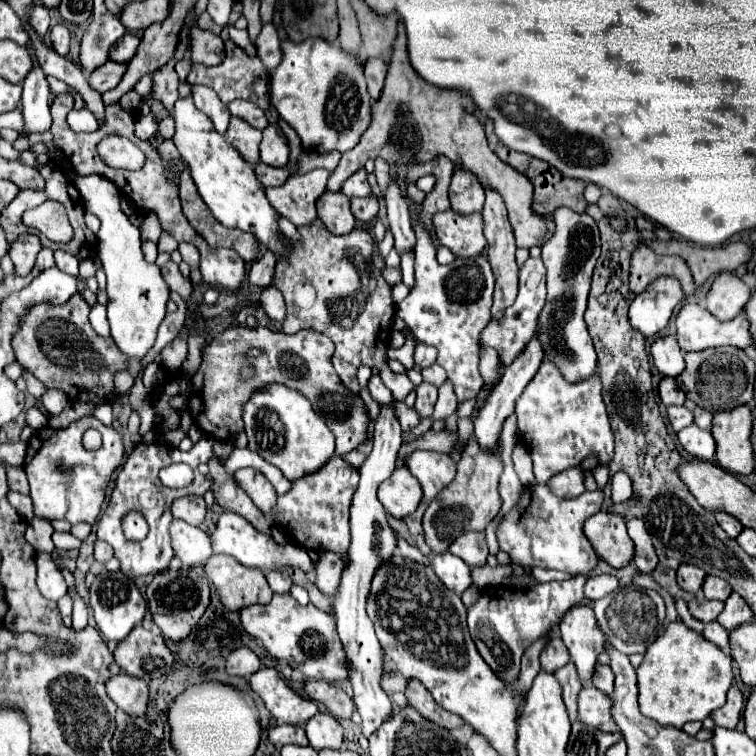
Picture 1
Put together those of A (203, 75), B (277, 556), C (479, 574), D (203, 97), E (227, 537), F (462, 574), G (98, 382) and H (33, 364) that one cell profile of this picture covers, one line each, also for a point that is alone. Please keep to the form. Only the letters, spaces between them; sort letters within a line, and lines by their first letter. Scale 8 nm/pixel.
A
B E
C
D
F
G H

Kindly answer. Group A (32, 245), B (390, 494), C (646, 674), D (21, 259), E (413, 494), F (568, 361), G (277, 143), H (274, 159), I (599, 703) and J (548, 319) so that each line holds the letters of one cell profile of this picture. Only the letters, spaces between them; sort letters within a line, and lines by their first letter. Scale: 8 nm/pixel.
A D
B E
C
F J
G H
I

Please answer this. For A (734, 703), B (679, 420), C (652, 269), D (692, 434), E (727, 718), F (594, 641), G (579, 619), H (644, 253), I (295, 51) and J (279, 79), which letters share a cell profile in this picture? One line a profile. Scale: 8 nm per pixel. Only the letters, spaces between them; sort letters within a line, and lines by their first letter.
A E
B
C H
D
F G
I J

